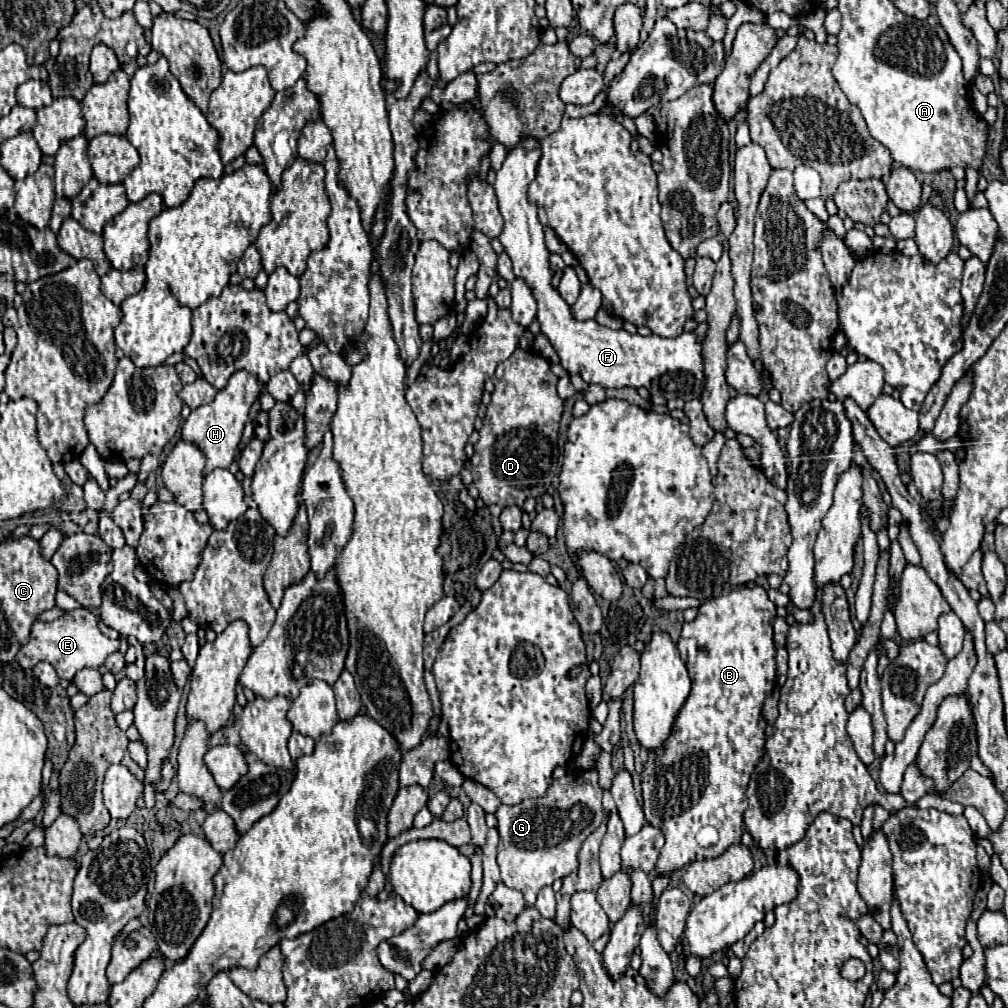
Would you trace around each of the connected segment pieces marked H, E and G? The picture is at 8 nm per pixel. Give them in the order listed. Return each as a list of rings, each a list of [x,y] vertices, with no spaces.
[[[238,371],[230,377],[228,387],[218,391],[218,395],[214,397],[214,401],[210,405],[202,405],[190,413],[190,417],[186,419],[186,423],[182,427],[182,439],[194,443],[204,453],[204,457],[206,457],[204,475],[212,473],[216,467],[228,469],[232,465],[238,443],[244,433],[244,425],[248,421],[250,407],[262,391],[264,391],[264,387],[262,387],[262,383],[258,383],[258,379],[254,379],[254,375],[250,375],[246,371]]]
[[[78,607],[72,611],[64,611],[58,619],[50,623],[36,621],[30,629],[30,641],[22,647],[16,661],[24,669],[32,669],[38,661],[46,661],[56,669],[60,679],[72,679],[74,671],[80,671],[84,667],[98,669],[100,665],[104,665],[106,657],[118,649],[120,649],[120,639],[112,641],[100,633],[98,615],[92,609]]]
[[[570,771],[568,775],[554,779],[544,797],[528,799],[512,807],[500,805],[494,815],[500,831],[498,865],[502,883],[506,883],[506,887],[518,887],[526,905],[534,905],[542,887],[548,887],[556,879],[564,879],[578,869],[578,851],[584,839],[606,819],[598,773]]]

